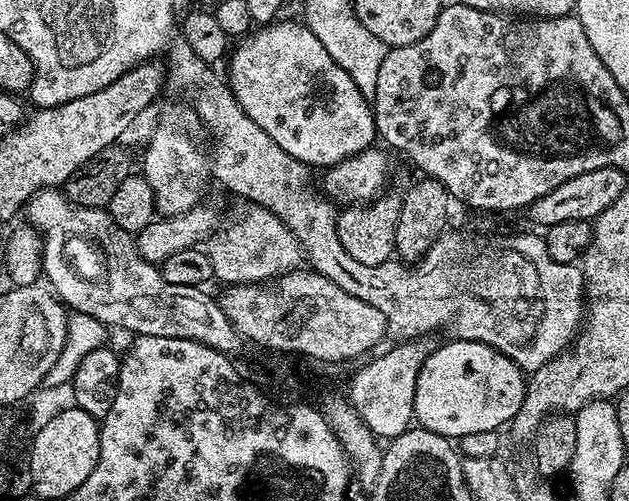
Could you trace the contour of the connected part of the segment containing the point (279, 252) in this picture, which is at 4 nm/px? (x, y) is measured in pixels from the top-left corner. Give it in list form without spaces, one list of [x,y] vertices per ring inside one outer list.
[[[255,204],[247,207],[241,218],[236,218],[224,234],[217,232],[208,239],[206,252],[210,256],[210,268],[213,279],[223,284],[239,284],[241,282],[265,282],[281,278],[297,269],[302,262],[300,242],[290,232],[290,228],[278,216],[274,216],[265,206]]]

